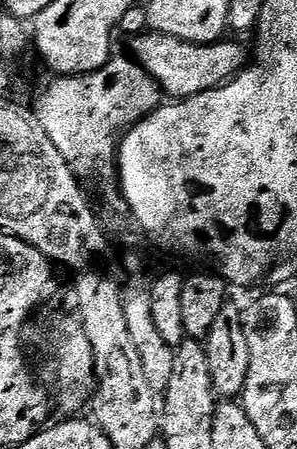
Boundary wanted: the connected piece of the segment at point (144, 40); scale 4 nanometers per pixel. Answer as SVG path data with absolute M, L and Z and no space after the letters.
M153 29L136 36L138 37L133 41L130 51L131 58L144 67L148 76L155 79L167 94L169 91L176 101L193 99L196 95L223 87L240 75L250 63L250 51L248 55L247 49L240 43L219 41L208 46L204 43L191 43Z

